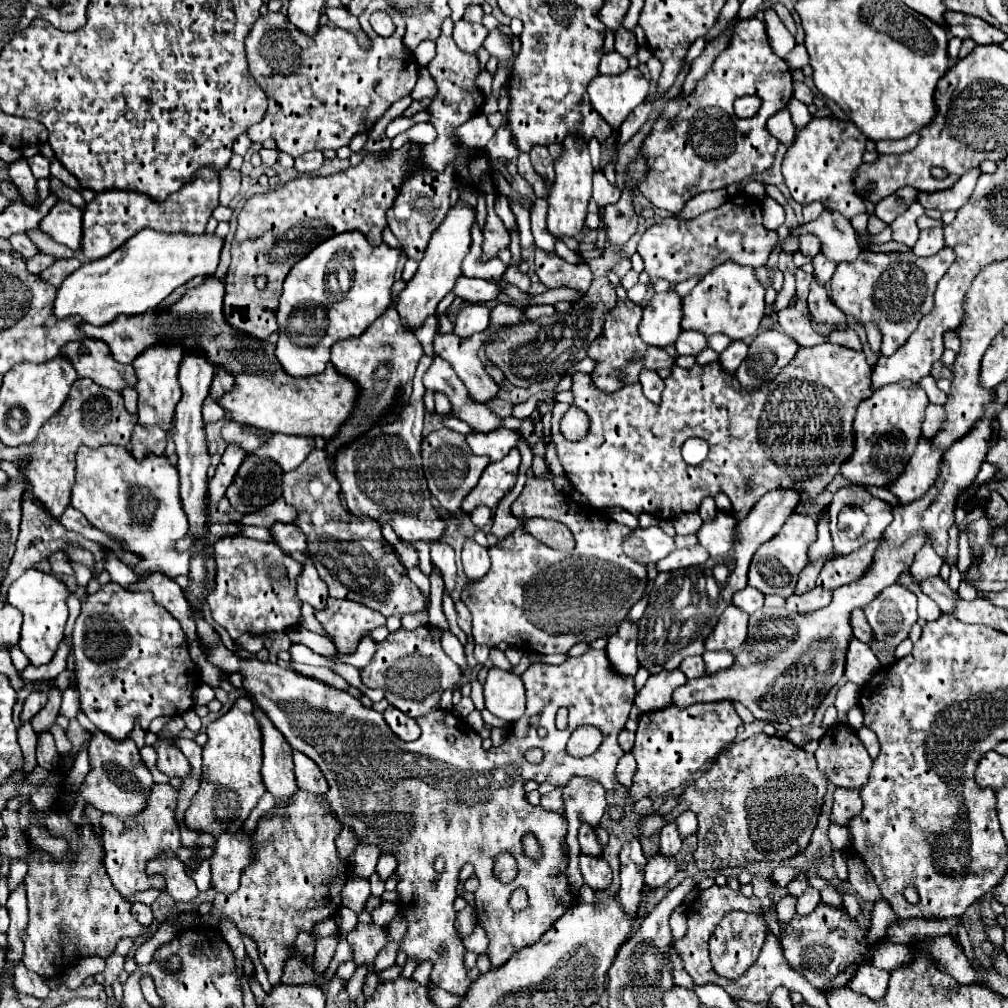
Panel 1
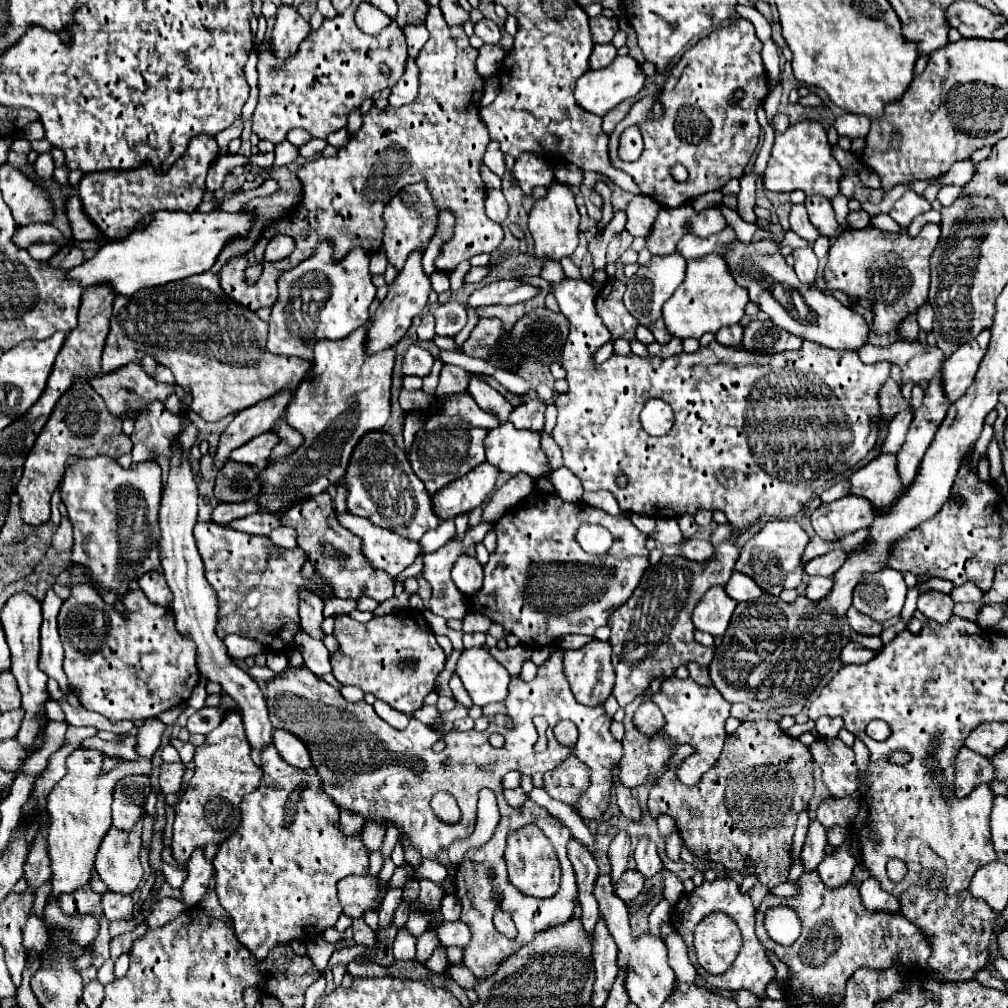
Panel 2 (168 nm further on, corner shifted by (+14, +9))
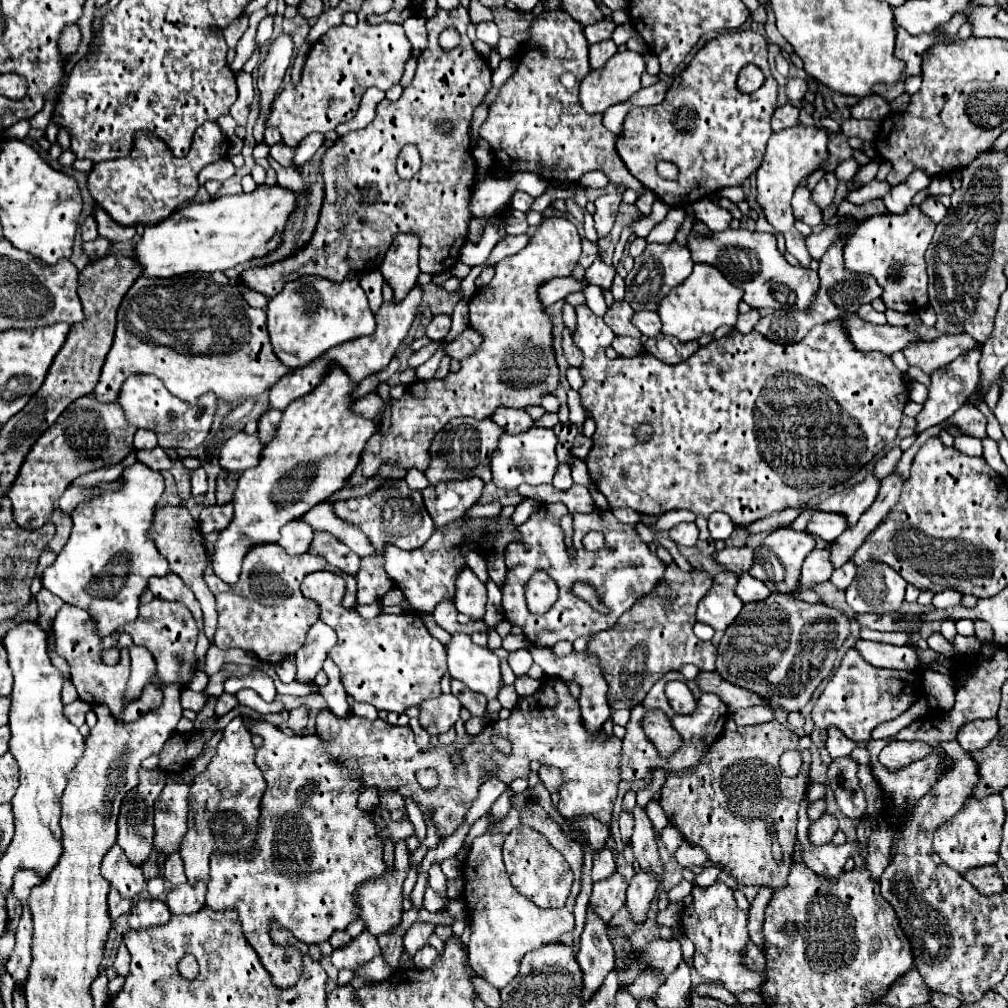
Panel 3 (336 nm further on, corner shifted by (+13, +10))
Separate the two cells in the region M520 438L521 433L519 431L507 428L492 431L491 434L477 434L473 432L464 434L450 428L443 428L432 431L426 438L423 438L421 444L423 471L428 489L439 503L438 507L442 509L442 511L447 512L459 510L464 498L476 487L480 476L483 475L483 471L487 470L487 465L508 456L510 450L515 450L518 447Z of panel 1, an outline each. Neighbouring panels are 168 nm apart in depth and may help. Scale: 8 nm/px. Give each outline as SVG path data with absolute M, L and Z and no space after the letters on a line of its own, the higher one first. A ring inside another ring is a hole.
M450 428L432 431L421 444L421 459L425 479L431 494L437 499L442 511L455 512L459 510L464 498L476 487L491 463L487 456L472 453L466 440L467 434Z
M501 429L492 431L491 434L477 434L477 433L467 433L466 440L472 450L474 455L487 456L490 458L491 463L498 461L505 456L508 456L510 450L515 450L518 447L518 442L520 441L521 433L516 429Z

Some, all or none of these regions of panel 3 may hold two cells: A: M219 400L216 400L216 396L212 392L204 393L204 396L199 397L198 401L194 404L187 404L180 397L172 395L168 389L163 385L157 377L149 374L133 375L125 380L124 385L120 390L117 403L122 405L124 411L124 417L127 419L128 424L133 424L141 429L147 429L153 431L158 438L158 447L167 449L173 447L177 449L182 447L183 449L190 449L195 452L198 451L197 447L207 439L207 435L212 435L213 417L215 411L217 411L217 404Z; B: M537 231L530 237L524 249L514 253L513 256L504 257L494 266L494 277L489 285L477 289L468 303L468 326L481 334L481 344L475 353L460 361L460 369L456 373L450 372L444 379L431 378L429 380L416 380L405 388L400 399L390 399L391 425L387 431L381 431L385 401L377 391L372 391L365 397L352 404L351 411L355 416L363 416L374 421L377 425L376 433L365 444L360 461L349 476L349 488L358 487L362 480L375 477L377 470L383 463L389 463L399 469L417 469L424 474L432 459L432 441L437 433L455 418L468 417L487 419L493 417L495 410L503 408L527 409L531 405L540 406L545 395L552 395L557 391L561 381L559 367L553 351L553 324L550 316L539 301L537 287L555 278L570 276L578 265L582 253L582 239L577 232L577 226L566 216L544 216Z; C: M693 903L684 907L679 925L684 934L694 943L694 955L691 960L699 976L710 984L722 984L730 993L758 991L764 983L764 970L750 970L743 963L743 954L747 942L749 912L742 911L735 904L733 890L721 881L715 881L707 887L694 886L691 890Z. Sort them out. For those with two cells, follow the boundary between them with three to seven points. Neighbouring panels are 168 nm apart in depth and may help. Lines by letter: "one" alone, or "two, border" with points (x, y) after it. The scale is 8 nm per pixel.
A: one
B: one
C: one

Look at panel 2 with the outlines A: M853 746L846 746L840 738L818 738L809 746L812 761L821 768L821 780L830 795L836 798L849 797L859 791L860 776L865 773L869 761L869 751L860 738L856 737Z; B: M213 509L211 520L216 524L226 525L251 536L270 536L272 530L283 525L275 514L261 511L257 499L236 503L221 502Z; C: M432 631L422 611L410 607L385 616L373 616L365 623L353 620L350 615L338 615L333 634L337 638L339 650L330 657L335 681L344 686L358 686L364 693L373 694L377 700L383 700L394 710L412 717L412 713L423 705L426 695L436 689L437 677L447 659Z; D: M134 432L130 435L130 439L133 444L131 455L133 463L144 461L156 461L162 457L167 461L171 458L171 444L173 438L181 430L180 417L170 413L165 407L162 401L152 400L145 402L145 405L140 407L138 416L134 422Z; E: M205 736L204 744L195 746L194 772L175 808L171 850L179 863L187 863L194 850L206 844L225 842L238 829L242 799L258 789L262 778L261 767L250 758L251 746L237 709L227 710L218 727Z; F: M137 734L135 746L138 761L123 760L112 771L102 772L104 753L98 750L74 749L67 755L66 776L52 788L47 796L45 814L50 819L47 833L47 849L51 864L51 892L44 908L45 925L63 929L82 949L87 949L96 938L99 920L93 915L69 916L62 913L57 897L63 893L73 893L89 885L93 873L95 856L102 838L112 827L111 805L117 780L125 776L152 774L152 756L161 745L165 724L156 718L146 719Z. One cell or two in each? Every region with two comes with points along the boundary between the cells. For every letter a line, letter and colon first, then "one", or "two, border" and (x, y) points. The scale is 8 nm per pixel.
A: two, border (851, 747), (855, 761), (860, 774)
B: two, border (261, 511), (237, 517), (226, 525)
C: one
D: one
E: one
F: one

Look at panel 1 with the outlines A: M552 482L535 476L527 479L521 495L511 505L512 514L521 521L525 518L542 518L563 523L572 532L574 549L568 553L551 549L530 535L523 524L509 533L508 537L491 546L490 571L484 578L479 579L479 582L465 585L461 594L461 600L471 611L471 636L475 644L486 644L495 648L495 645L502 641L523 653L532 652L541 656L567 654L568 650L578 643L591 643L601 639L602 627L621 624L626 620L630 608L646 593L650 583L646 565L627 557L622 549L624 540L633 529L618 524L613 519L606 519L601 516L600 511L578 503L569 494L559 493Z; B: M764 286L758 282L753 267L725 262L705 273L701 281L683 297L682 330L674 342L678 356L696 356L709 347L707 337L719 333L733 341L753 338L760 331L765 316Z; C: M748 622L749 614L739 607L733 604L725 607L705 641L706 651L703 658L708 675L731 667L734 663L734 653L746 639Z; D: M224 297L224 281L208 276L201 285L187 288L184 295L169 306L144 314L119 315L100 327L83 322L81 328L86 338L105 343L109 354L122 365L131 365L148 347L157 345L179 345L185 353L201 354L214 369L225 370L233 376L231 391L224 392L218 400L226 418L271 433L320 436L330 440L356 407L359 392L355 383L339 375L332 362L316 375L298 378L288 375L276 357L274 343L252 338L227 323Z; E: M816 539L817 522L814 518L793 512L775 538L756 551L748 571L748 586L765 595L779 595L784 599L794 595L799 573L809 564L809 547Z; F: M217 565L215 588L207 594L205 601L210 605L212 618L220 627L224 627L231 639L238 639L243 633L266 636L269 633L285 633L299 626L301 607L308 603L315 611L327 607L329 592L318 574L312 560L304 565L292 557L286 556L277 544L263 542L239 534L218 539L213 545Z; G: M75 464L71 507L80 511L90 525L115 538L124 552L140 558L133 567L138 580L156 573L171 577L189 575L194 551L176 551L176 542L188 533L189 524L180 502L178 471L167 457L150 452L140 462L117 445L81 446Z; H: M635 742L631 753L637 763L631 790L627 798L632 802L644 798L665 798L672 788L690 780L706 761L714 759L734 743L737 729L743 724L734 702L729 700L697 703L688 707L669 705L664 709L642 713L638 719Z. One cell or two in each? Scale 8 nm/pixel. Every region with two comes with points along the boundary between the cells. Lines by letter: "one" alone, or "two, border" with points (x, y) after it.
A: one
B: two, border (682, 330), (695, 330), (706, 338)
C: two, border (706, 650), (724, 649), (733, 653)
D: one
E: one
F: two, border (303, 565), (296, 579), (296, 594), (302, 604)
G: one
H: one

